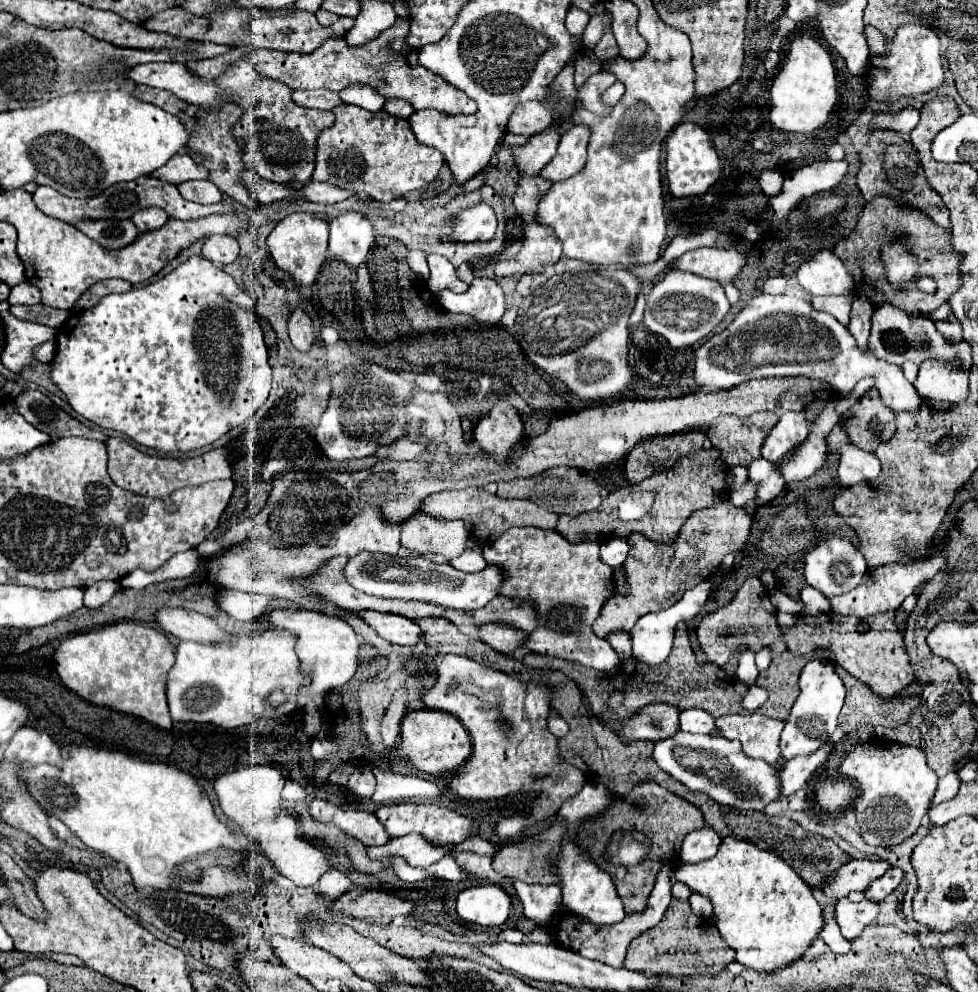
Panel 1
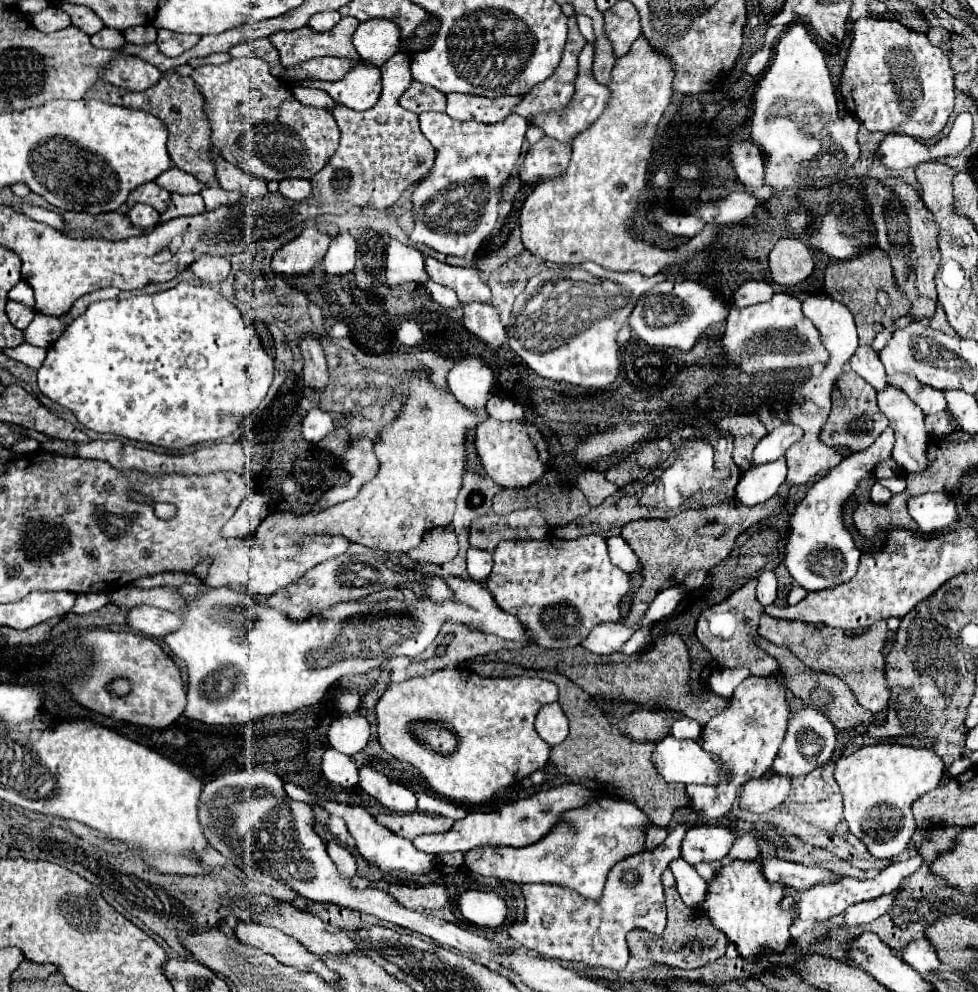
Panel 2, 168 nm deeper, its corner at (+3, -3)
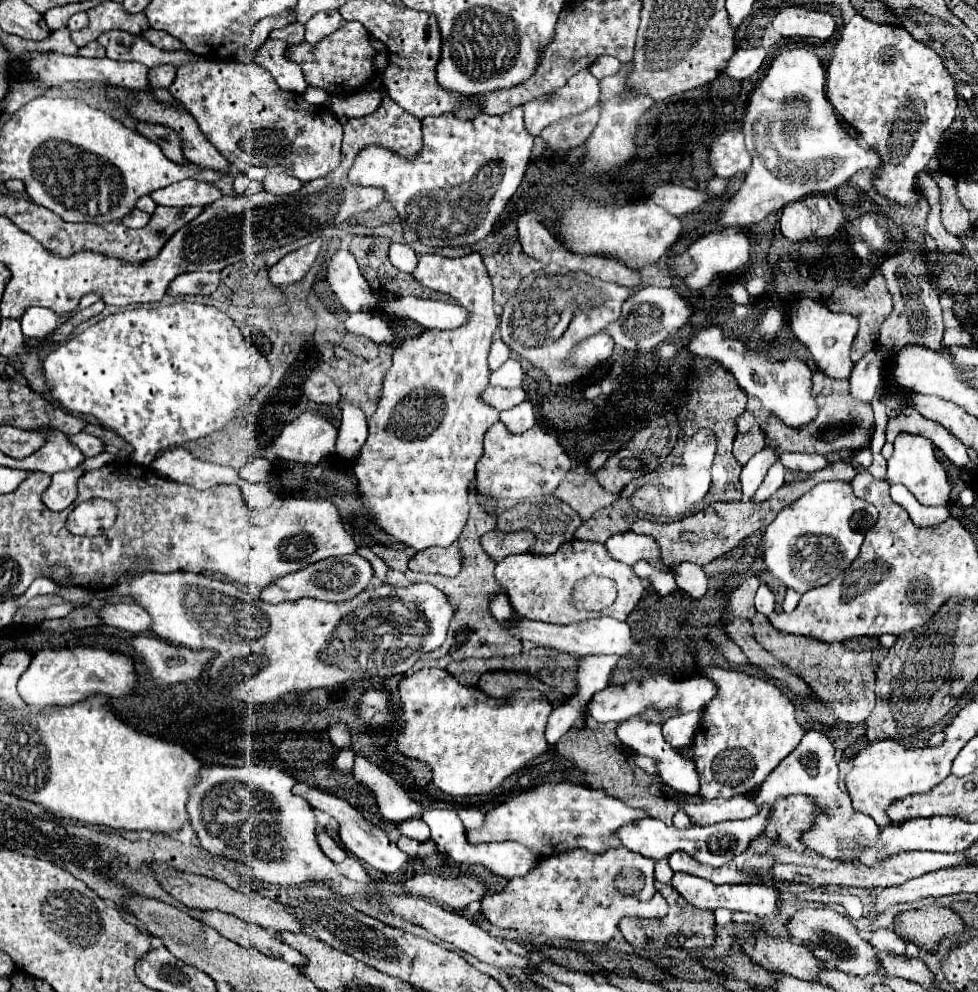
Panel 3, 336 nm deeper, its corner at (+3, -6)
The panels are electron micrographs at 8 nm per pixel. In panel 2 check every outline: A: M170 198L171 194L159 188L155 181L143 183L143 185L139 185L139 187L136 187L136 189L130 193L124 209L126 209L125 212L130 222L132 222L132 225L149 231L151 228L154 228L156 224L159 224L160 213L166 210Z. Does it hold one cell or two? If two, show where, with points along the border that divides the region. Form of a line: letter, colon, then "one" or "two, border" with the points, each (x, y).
A: two, border (126, 210), (134, 204), (141, 202), (151, 205), (159, 213)

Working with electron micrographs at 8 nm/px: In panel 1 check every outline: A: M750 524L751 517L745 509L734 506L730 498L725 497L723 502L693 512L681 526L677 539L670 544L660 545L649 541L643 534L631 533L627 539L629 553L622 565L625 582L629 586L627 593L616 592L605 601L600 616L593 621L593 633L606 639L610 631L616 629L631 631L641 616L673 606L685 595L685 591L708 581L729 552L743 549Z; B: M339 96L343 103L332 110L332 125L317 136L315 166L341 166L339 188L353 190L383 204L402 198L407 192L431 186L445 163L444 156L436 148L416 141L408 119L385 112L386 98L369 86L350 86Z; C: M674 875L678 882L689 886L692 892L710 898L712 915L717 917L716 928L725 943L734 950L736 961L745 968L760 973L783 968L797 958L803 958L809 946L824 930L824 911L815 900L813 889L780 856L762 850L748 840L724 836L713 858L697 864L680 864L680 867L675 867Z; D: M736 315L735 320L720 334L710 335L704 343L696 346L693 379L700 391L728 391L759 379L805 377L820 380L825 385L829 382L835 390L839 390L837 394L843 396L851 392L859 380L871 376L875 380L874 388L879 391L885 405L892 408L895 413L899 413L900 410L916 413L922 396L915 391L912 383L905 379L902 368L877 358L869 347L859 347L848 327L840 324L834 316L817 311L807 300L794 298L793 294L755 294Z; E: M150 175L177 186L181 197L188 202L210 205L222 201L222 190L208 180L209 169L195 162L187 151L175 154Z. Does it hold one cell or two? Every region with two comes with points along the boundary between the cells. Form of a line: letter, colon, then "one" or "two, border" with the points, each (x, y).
A: one
B: two, border (343, 103), (352, 103), (369, 111), (382, 109)
C: one
D: one
E: two, border (207, 179), (191, 179), (183, 181), (177, 186)

